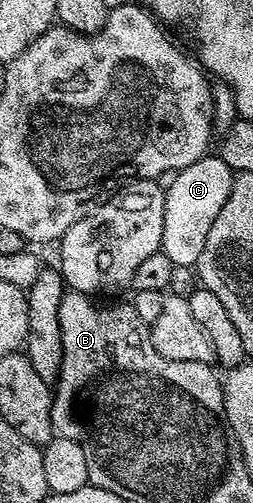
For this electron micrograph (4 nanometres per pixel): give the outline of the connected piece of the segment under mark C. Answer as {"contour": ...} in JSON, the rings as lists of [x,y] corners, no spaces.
{"contour":[[[215,154],[205,155],[172,177],[173,182],[165,190],[163,240],[160,251],[171,260],[174,267],[191,268],[196,265],[202,255],[211,224],[230,194],[234,177],[228,164]]]}

